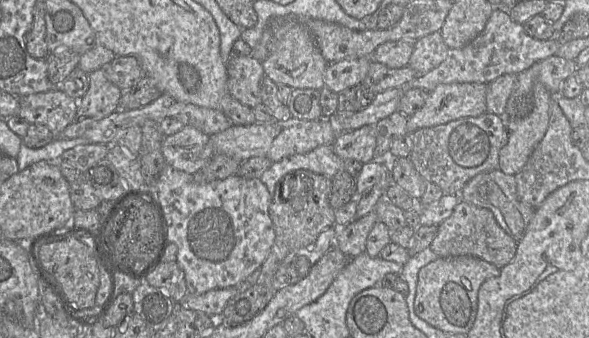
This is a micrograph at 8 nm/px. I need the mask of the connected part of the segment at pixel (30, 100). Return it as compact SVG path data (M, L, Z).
M61 87L18 97L18 100L18 116L30 124L46 126L54 138L72 123L78 110L78 101L69 97Z

